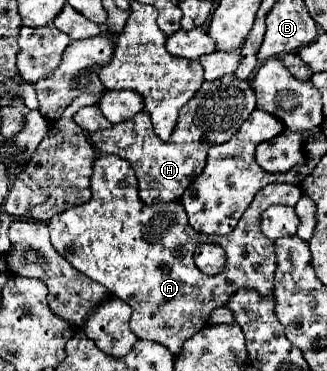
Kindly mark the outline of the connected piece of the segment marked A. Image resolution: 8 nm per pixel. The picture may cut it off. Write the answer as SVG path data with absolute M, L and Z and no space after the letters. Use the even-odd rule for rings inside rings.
M99 156L93 162L91 200L83 206L67 208L49 220L51 242L79 272L103 284L133 308L131 332L137 338L155 340L169 348L171 354L179 354L183 342L197 332L197 324L191 322L189 312L197 310L201 316L199 324L205 324L209 312L225 306L227 296L239 290L239 286L253 286L259 294L273 292L277 268L275 248L273 242L261 234L257 222L261 222L261 214L271 204L295 206L303 192L291 184L265 186L229 236L203 236L189 226L181 202L165 204L163 212L145 212L135 184L137 178L127 160L119 156ZM199 242L219 242L227 250L223 274L207 276L195 266L193 252Z

